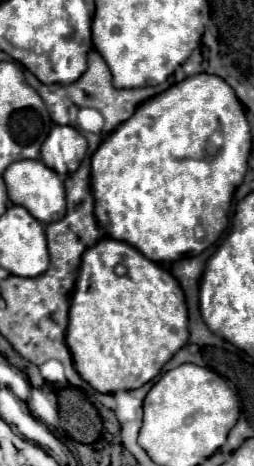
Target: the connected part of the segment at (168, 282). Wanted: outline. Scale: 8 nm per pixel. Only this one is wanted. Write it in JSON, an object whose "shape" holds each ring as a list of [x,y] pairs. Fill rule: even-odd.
{"shape":[[[101,239],[83,253],[75,295],[71,301],[67,326],[67,347],[73,355],[79,375],[99,393],[115,393],[119,389],[137,389],[159,375],[161,367],[187,343],[187,305],[177,279],[155,261],[149,261],[135,247]]]}

